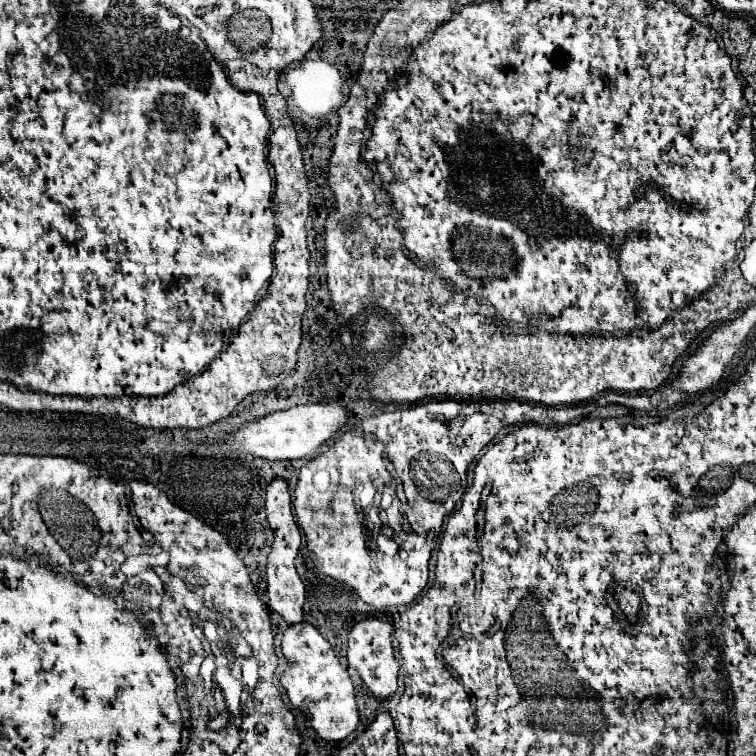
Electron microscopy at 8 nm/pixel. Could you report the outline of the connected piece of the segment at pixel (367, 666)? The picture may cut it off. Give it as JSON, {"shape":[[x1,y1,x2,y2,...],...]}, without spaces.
{"shape":[[370,617,356,623,348,635,348,663,360,673,362,681,368,685,368,689,374,693,378,701,392,699,398,689,396,685,398,663,392,653,392,633,394,633,394,627,388,621]]}

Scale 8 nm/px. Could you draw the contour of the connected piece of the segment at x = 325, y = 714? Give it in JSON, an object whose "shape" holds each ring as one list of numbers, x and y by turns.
{"shape":[[296,623,284,631,282,653,290,665,284,671,280,683,286,689,292,707,300,709,306,715,314,731,324,741,342,741,352,735,358,725,354,685,346,667,342,667,338,657,334,655,332,645,310,623]]}

